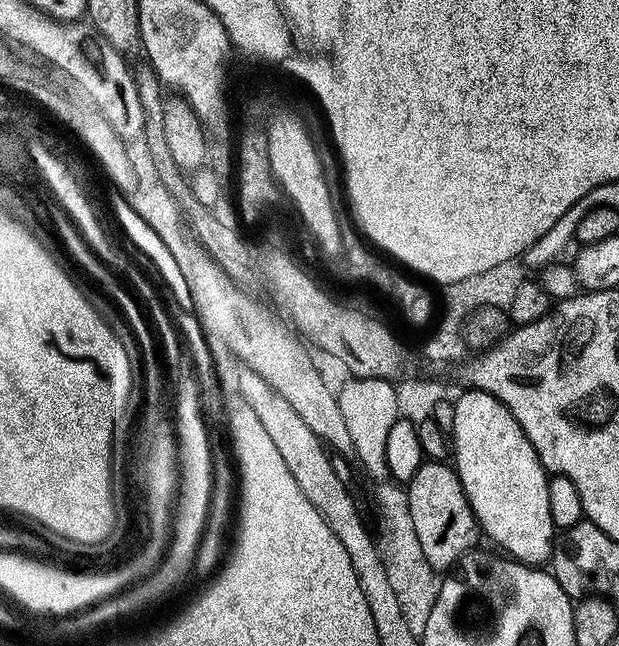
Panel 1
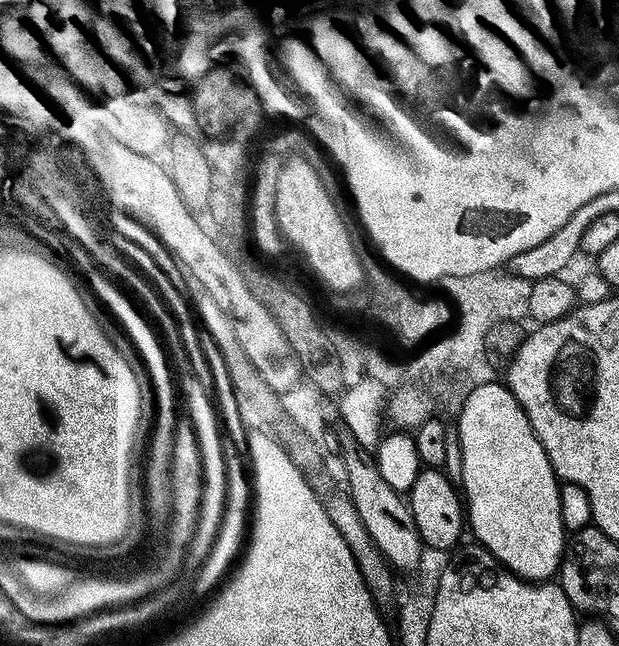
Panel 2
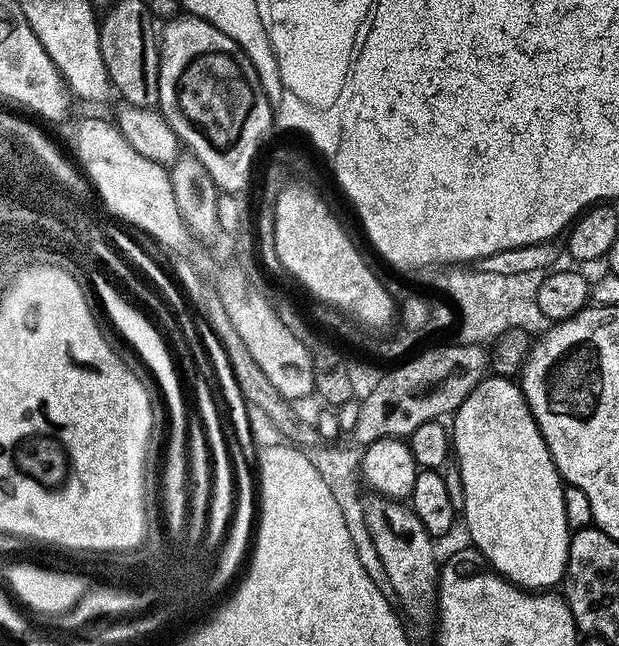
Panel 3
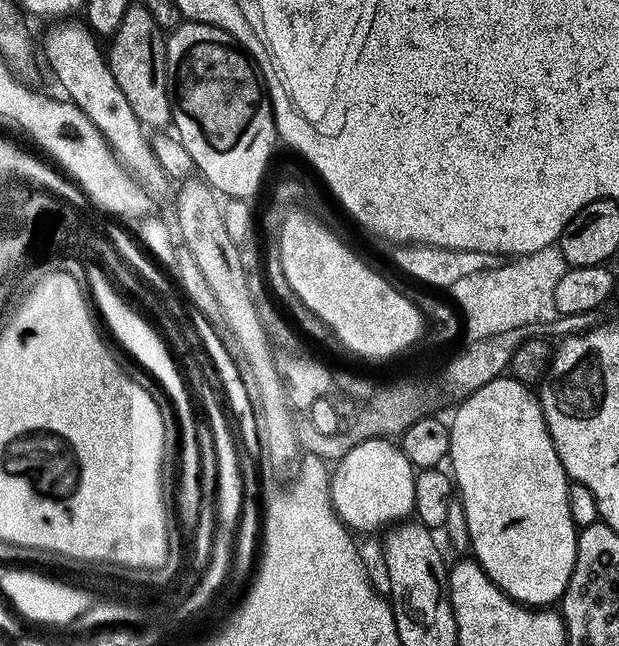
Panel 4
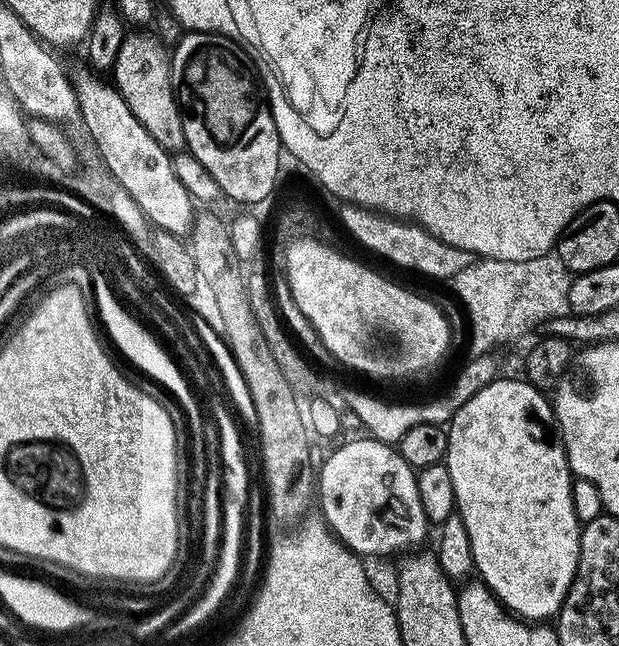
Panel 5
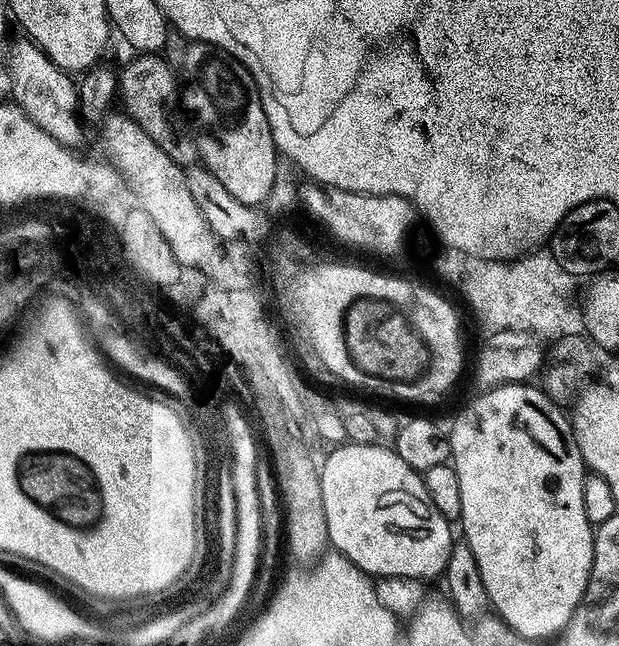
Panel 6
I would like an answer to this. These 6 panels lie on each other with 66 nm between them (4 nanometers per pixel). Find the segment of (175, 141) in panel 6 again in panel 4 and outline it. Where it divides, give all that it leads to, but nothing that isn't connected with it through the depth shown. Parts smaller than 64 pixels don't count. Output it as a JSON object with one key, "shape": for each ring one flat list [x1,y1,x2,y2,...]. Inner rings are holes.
{"shape":[[137,4,128,7,109,44,106,59,111,67,111,73,121,87,122,94,130,102,130,108,135,116,149,129,167,129,171,125,172,107,169,102,165,43,156,30,151,12]]}

